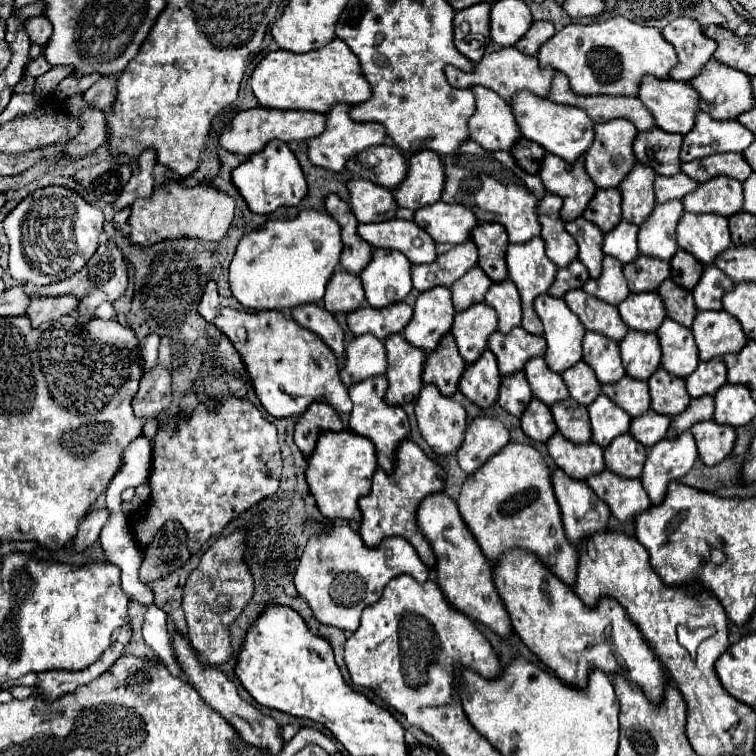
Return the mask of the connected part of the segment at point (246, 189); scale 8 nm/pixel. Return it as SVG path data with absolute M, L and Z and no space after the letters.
M270 141L270 145L266 145L260 153L254 153L248 161L238 165L232 171L232 181L236 183L240 195L246 199L248 207L260 215L272 213L282 205L296 207L308 195L302 167L284 141Z

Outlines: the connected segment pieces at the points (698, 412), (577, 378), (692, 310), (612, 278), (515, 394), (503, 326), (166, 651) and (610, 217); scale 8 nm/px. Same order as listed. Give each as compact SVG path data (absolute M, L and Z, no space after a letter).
M700 397L696 401L690 401L688 409L684 413L680 413L680 417L672 419L666 437L674 439L680 433L692 429L692 425L696 425L700 421L712 421L712 415L714 415L714 397Z
M584 361L564 371L562 379L570 391L570 397L584 407L590 405L596 399L596 395L600 395L600 383L596 383L596 375Z
M672 279L664 281L664 285L660 285L658 289L664 307L666 307L666 315L672 321L678 321L684 327L692 327L694 317L698 313L694 301L692 301L692 293L686 289L680 289Z
M604 257L602 275L598 279L590 279L584 285L584 291L610 305L620 305L624 297L630 295L620 261L616 261L614 257Z
M514 373L512 377L504 377L500 385L500 395L498 395L498 405L508 411L514 417L520 417L524 409L532 401L532 391L530 385L524 377L524 373Z
M506 279L502 283L494 283L486 293L486 305L490 305L498 313L498 331L510 333L520 325L522 307L516 285Z
M152 603L148 607L148 613L146 613L146 619L144 619L144 627L142 627L144 641L154 649L154 653L160 657L160 661L168 667L168 671L172 675L182 677L180 667L176 665L176 659L174 659L172 645L170 645L170 635L168 635L168 629L166 629L166 619L168 619L168 615Z
M598 189L596 197L588 203L588 209L584 211L584 219L592 221L600 231L608 233L620 223L620 191L618 189Z

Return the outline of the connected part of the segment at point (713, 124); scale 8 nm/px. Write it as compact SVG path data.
M698 111L694 129L684 135L680 161L690 163L718 153L744 153L752 141L754 135L736 119L716 121L708 113Z

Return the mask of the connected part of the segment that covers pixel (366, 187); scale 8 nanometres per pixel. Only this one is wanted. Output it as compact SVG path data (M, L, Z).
M364 179L348 181L348 189L352 211L360 223L388 221L396 217L398 203L392 191Z

